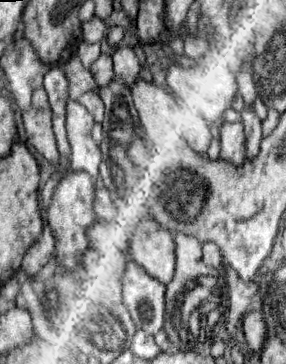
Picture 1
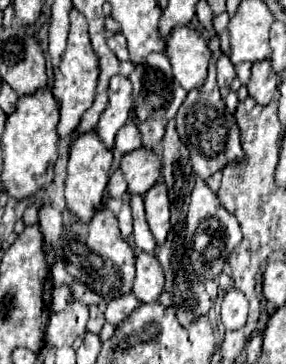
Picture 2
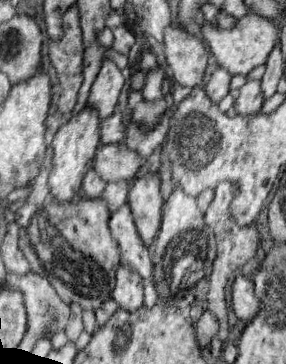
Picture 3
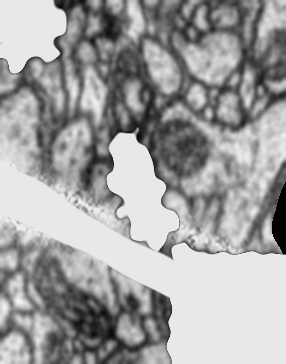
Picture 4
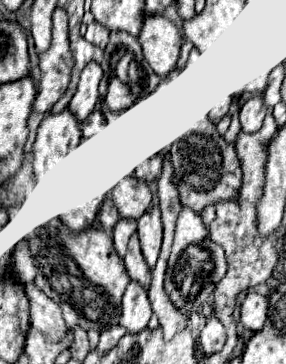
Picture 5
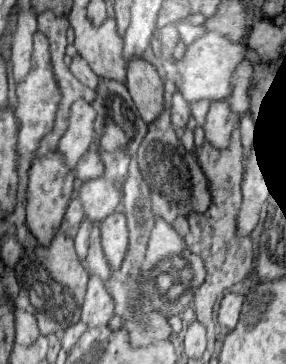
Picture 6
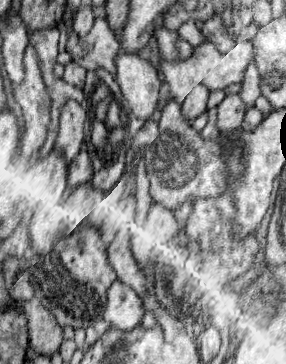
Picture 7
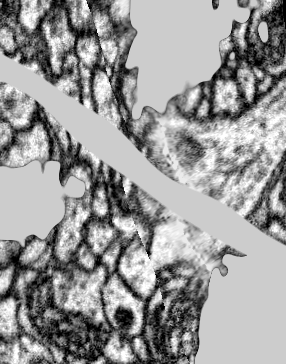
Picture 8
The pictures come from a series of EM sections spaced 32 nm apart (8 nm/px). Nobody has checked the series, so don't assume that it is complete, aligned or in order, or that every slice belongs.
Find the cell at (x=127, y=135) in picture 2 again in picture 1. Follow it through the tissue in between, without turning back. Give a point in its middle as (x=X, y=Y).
(x=104, y=206)

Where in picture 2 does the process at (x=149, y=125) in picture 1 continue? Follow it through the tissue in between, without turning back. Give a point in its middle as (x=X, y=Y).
(x=190, y=56)

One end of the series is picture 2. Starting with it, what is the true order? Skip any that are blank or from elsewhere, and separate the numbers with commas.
2, 6, 5, 7, 3, 4, 8, 1

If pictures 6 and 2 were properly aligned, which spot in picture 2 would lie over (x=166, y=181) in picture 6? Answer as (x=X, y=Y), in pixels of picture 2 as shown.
(x=203, y=143)

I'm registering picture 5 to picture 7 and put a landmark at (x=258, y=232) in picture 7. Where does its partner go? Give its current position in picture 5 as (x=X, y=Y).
(x=272, y=243)

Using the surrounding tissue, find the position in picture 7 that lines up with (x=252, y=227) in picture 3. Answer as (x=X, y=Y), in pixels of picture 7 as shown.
(x=244, y=248)

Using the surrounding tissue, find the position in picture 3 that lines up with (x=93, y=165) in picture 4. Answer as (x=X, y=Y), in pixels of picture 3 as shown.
(x=96, y=152)

